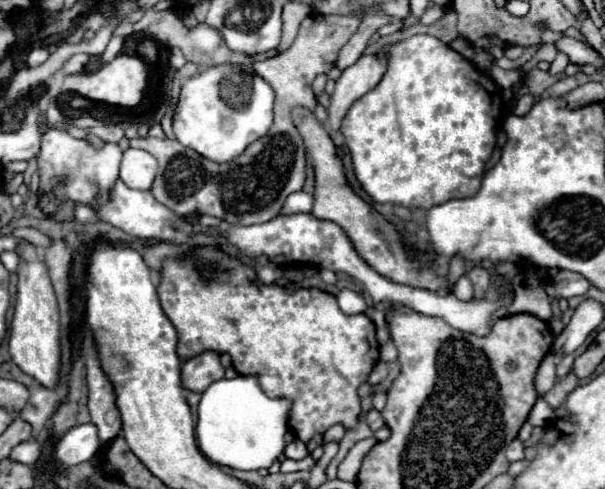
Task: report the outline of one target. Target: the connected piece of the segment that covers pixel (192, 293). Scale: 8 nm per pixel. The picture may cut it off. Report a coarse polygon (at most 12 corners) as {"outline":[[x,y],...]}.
{"outline":[[213,245],[157,287],[181,361],[229,353],[303,443],[351,429],[375,325]]}

